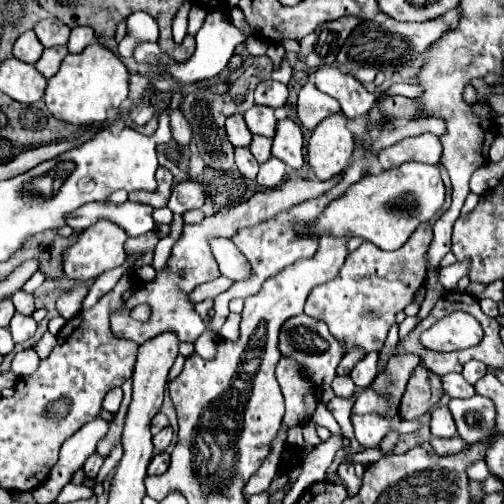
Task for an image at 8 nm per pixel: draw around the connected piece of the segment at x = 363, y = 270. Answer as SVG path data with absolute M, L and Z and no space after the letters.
M421 224L411 238L407 240L407 244L403 244L399 250L395 252L385 252L381 248L375 248L371 242L363 242L355 252L351 252L339 272L337 278L333 278L331 282L319 284L311 290L311 294L307 296L305 302L305 314L313 316L321 322L325 322L331 330L331 334L335 338L339 338L345 344L345 352L353 346L363 346L365 352L371 350L381 350L383 342L387 338L389 328L395 324L395 314L401 312L407 304L413 302L413 296L417 292L417 288L425 282L425 262L423 262L423 254L431 244L431 228L429 224Z

